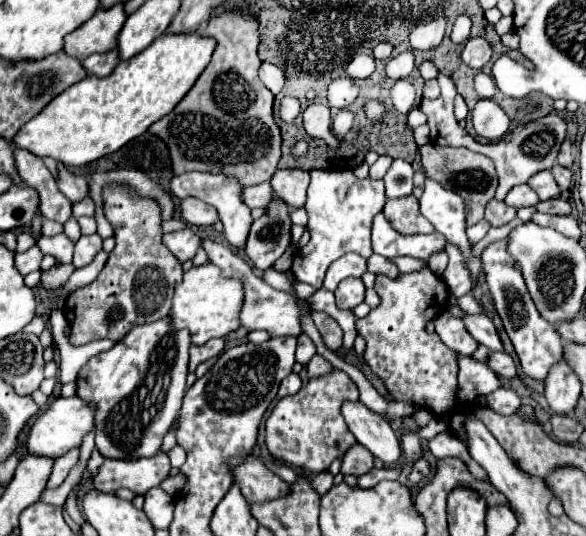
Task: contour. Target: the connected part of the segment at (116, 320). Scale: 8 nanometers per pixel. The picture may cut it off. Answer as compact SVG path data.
M107 183L103 187L103 211L115 231L115 249L99 277L73 291L63 307L71 325L71 343L85 345L97 339L121 341L135 325L145 325L167 317L171 311L171 293L183 267L177 257L163 245L161 207L155 199L139 195L125 183Z

